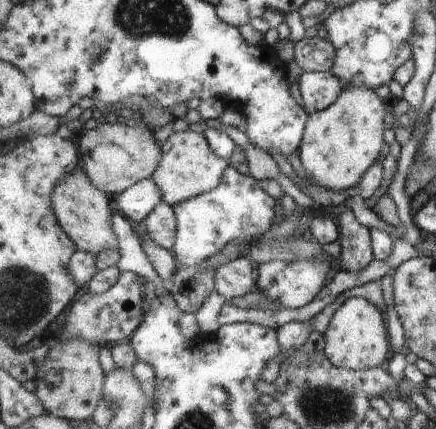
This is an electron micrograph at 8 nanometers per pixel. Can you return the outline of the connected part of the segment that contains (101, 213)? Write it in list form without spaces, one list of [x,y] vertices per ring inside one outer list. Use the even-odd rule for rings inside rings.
[[[83,164],[58,183],[52,198],[59,221],[74,239],[74,242],[78,244],[79,249],[97,255],[106,247],[117,246],[120,249],[118,235],[113,229],[115,209],[112,207],[112,202],[114,202],[114,198],[93,183]]]

